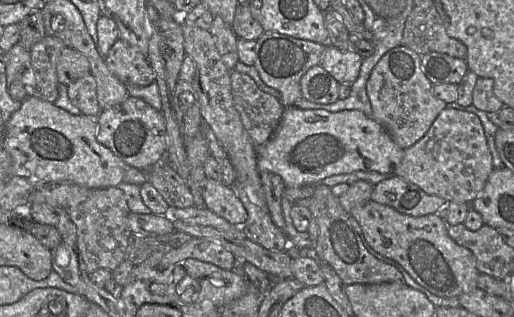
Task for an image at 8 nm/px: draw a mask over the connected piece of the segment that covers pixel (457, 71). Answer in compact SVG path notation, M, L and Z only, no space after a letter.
M438 52L421 55L421 66L433 85L444 83L458 85L469 71L465 59Z

